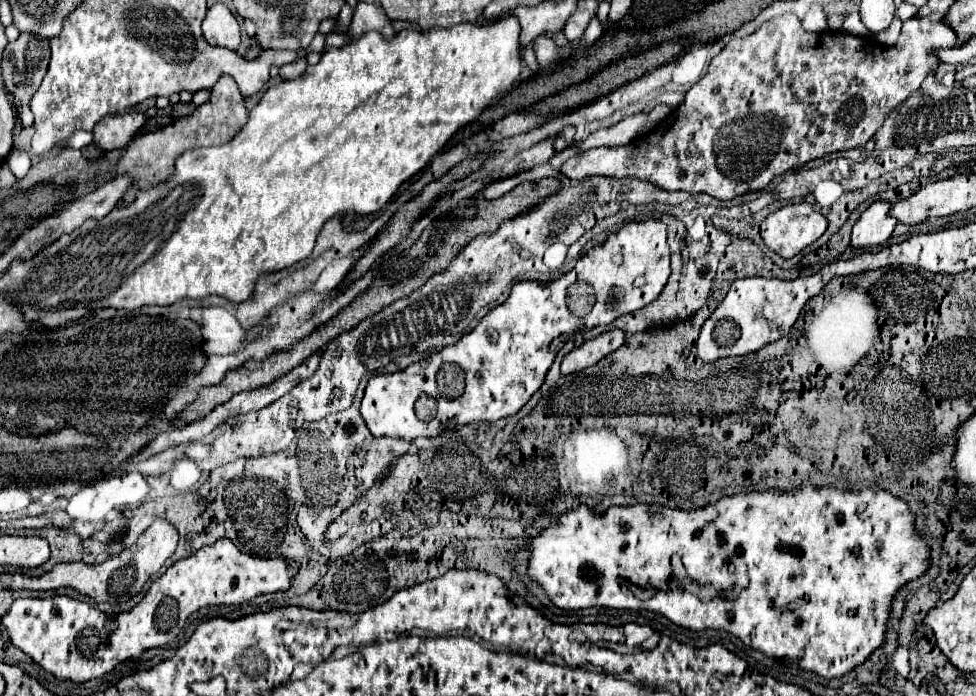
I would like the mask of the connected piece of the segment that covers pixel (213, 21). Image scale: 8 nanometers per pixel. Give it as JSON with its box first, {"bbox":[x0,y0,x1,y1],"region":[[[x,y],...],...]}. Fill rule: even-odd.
{"bbox":[203,3,241,51],"region":[[[223,3],[209,7],[203,19],[203,35],[211,45],[227,47],[235,51],[241,43],[241,29],[235,15]]]}

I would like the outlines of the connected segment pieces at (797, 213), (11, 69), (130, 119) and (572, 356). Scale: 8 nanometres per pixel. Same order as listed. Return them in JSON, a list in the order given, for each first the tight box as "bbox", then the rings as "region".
[{"bbox":[761,203,827,259],"region":[[[807,203],[781,207],[761,221],[761,237],[777,255],[791,259],[817,241],[827,229],[827,219]]]},{"bbox":[3,33,49,127],"region":[[[21,33],[17,37],[17,41],[9,43],[3,51],[3,81],[5,81],[7,91],[13,95],[13,101],[19,111],[23,127],[33,125],[33,113],[29,109],[29,101],[37,93],[37,89],[47,73],[47,67],[49,67],[49,39],[35,37],[31,33]]]},{"bbox":[93,111,145,149],"region":[[[135,111],[113,115],[113,117],[103,117],[93,129],[95,143],[101,149],[119,149],[119,147],[129,143],[133,133],[143,123],[145,123],[145,115],[135,113]]]},{"bbox":[561,329,625,375],"region":[[[611,329],[607,333],[601,333],[595,339],[585,341],[581,347],[573,349],[569,355],[563,357],[561,373],[569,375],[569,373],[575,373],[589,365],[599,363],[603,357],[617,351],[623,345],[623,341],[625,341],[625,333],[621,329]]]}]

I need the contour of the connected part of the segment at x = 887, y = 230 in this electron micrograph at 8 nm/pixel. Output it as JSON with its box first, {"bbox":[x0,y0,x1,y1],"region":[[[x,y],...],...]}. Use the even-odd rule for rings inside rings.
{"bbox":[851,201,897,247],"region":[[[875,201],[869,205],[869,209],[865,209],[859,217],[859,221],[853,225],[853,233],[851,233],[851,247],[875,247],[875,245],[883,245],[893,229],[895,229],[897,221],[889,215],[889,203],[885,201]]]}

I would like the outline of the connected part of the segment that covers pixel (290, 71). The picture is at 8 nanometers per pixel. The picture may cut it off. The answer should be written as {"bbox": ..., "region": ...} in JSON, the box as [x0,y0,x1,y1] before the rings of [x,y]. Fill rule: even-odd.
{"bbox":[279,57,307,79],"region":[[[303,57],[303,59],[297,59],[297,61],[293,61],[293,63],[283,65],[283,67],[279,69],[279,73],[281,73],[283,79],[297,79],[305,69],[307,69],[307,59]]]}

